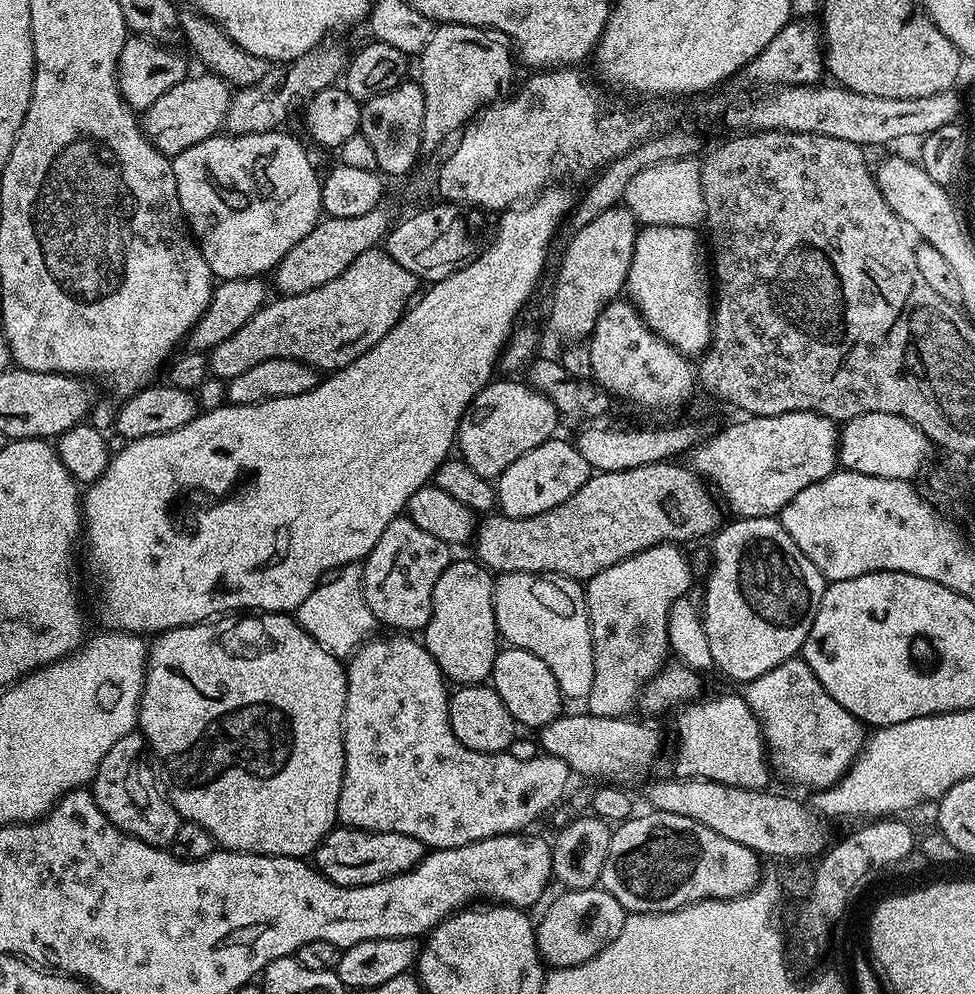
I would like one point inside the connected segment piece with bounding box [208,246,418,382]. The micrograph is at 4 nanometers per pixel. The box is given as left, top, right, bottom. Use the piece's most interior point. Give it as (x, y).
(328, 327)

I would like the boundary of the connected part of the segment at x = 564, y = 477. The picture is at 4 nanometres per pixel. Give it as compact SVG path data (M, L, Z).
M553 438L542 442L542 446L534 446L534 450L526 450L522 458L510 462L506 470L495 481L496 502L499 511L505 516L514 518L530 518L542 514L546 510L554 510L554 506L562 506L570 494L574 494L594 475L594 469L582 458L571 439Z

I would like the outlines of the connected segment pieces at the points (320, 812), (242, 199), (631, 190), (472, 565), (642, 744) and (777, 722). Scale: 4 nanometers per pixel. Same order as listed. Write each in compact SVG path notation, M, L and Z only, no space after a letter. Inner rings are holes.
M265 612L263 614L244 614L239 618L216 618L211 622L202 624L191 624L185 628L172 628L169 632L159 633L155 637L156 641L151 641L148 649L148 667L144 669L144 693L140 695L140 715L138 717L138 728L142 733L147 747L152 748L154 755L160 759L160 768L158 772L159 779L162 781L162 791L167 796L168 801L178 810L181 821L189 820L198 822L202 830L210 830L210 834L215 838L217 845L221 849L230 852L249 852L259 856L299 856L308 858L315 853L317 846L323 842L325 836L337 827L338 824L338 798L342 790L344 781L344 707L346 706L346 690L348 689L348 673L341 657L330 654L302 626L297 622L295 615L282 612Z
M284 130L244 136L217 134L206 138L206 142L198 142L198 146L190 146L190 150L182 150L171 161L184 218L213 277L220 280L263 277L264 272L271 273L281 258L294 250L321 219L321 177L316 177L316 168L307 150Z
M685 158L658 162L658 166L646 166L646 170L634 174L634 179L626 186L622 204L630 210L630 214L634 214L637 225L696 228L704 220L700 164L694 161Z
M472 558L469 560L453 559L452 563L446 566L446 570L442 570L442 578L438 578L438 582L434 585L432 617L428 625L422 629L422 643L441 672L453 685L483 684L491 677L494 658L498 651L496 604L492 601L493 587L493 573Z
M581 710L577 716L562 714L539 729L539 747L554 758L562 758L580 776L605 776L608 782L624 782L644 776L660 752L660 732L652 724L639 724L633 718L593 716Z
M802 658L774 666L774 670L747 681L743 688L744 701L760 723L775 775L777 772L811 790L823 790L838 783L856 762L866 743L865 725L826 694L822 682Z

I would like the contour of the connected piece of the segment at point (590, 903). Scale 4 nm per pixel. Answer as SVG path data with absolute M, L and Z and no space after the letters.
M602 887L574 888L561 896L544 912L535 925L536 948L541 961L553 969L578 966L592 960L622 932L627 909Z

